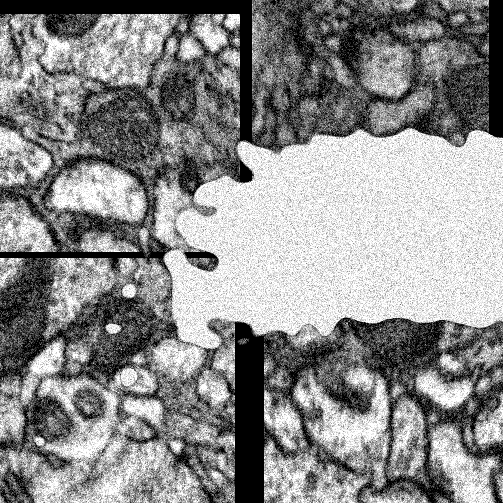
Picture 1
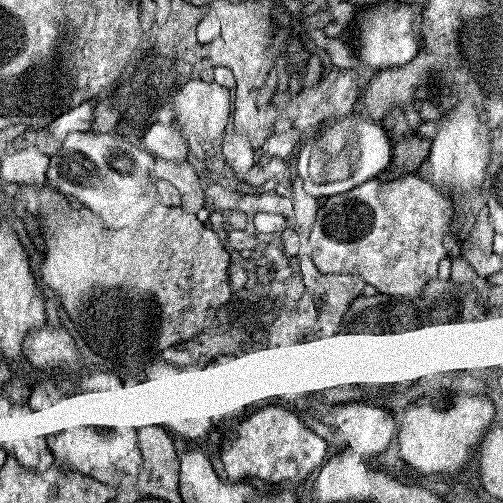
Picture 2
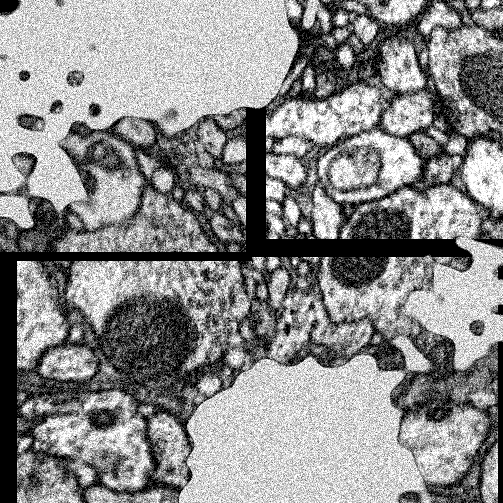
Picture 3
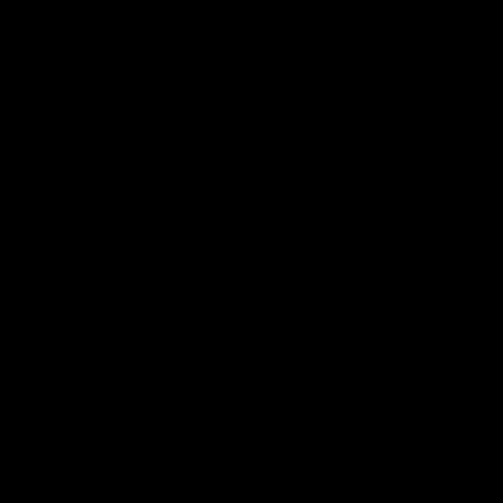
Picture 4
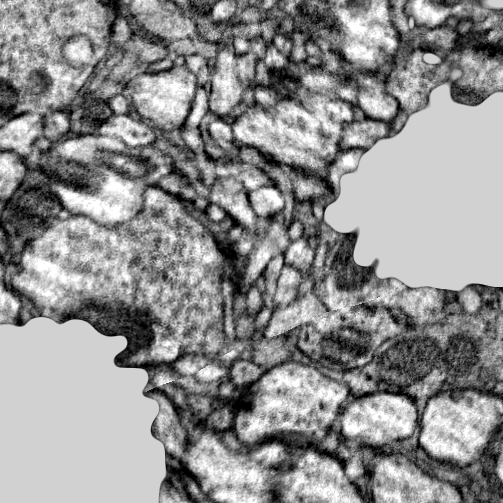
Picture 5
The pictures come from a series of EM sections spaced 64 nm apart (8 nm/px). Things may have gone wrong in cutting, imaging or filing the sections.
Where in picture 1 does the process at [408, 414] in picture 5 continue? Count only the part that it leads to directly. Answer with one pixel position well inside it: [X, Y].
[102, 190]

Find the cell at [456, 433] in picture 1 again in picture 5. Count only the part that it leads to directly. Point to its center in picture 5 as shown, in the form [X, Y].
[247, 482]

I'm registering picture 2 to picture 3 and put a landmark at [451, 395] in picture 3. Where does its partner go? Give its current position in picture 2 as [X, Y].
[457, 391]

